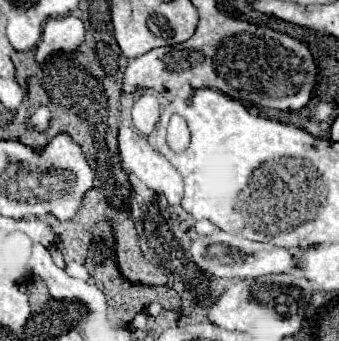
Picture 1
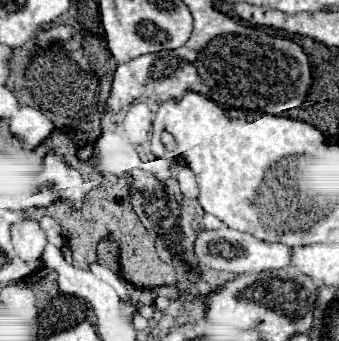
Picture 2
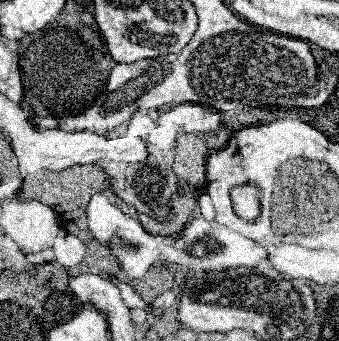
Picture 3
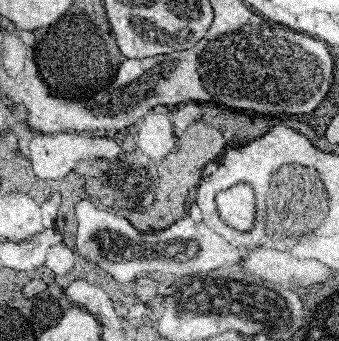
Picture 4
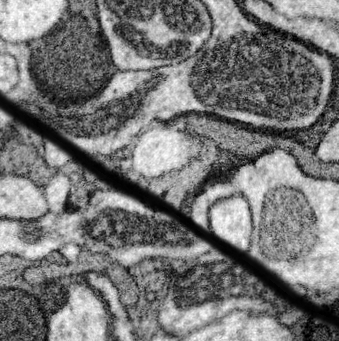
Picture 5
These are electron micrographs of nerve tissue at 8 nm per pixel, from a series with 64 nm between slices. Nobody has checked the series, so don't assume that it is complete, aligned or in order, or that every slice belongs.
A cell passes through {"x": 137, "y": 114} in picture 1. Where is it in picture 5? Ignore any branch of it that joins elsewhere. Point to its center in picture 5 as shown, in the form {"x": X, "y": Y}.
{"x": 156, "y": 154}

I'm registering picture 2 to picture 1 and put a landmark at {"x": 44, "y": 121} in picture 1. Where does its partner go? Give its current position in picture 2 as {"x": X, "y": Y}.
{"x": 34, "y": 125}

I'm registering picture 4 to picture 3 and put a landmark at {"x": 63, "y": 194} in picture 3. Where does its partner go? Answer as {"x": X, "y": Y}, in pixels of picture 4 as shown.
{"x": 51, "y": 199}

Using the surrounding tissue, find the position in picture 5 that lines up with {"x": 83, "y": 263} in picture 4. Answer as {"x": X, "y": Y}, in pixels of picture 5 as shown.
{"x": 90, "y": 248}

